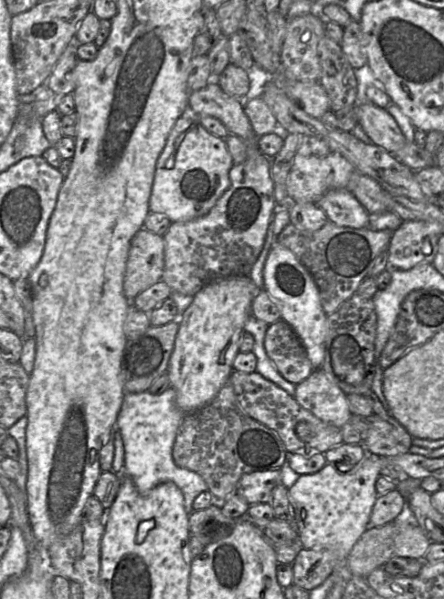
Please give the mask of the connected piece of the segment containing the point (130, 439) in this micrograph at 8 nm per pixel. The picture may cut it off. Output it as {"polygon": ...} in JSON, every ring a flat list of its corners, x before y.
{"polygon":[[172,387,160,395,151,394,149,391,125,393,117,417,116,430,122,436,125,450,125,463,121,474,131,478,141,494,162,483,175,483,183,493,185,511,190,516,194,511,195,498,208,491,208,486,199,474,177,466,173,460,173,445,183,418,184,413,176,404,176,392]]}

